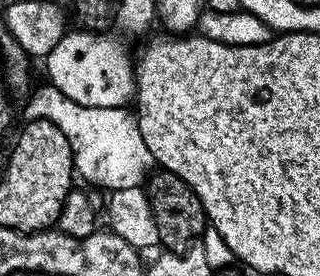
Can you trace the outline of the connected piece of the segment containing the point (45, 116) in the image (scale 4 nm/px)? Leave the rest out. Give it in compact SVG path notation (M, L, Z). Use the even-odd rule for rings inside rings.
M45 83L43 85L43 87L39 89L37 87L32 92L33 97L23 109L24 118L26 120L49 121L65 135L65 139L69 142L71 154L74 157L75 173L78 176L81 175L85 180L95 183L110 192L140 187L148 180L156 164L152 152L149 151L145 139L142 138L138 114L134 110L126 106L117 108L81 106L79 103L65 97L52 84Z

